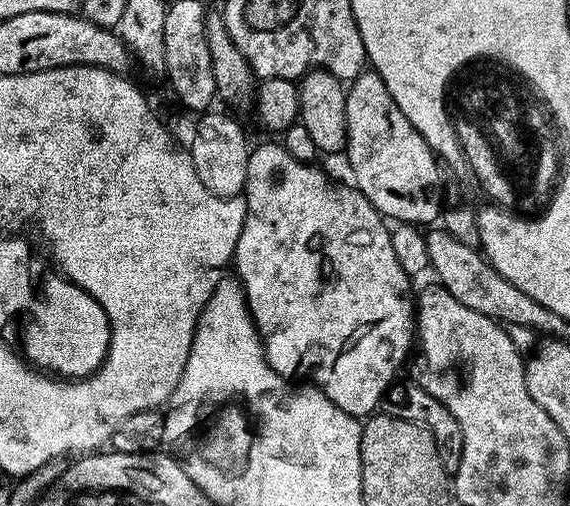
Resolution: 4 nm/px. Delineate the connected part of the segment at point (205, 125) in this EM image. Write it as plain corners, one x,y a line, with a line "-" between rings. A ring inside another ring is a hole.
215,110
206,111
198,118
200,120
195,126
187,152
195,164
200,183
212,195
224,198
238,197
244,191
251,149
240,124
233,117

